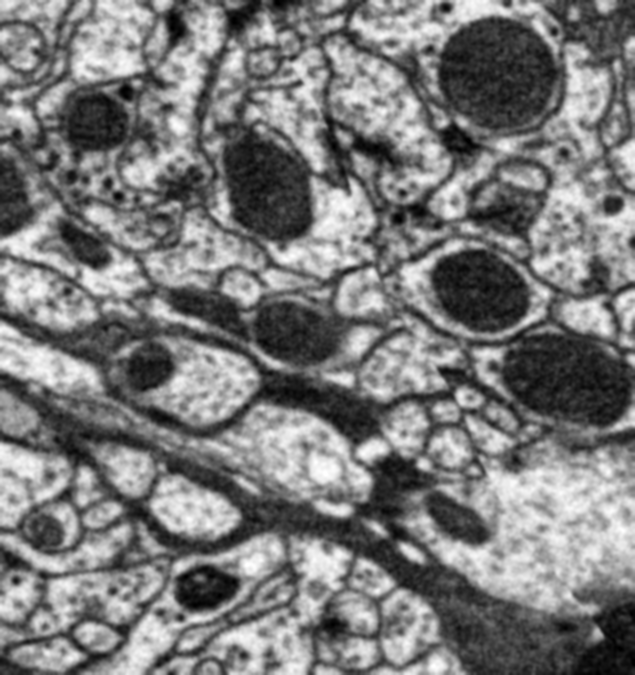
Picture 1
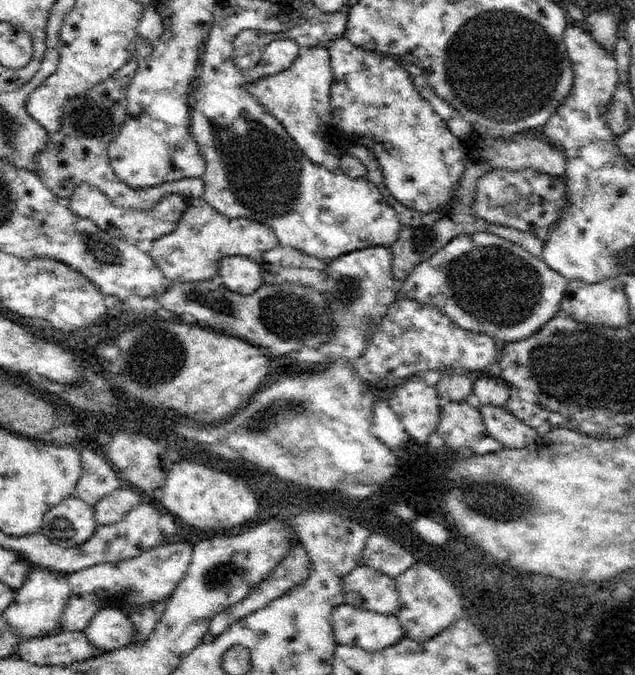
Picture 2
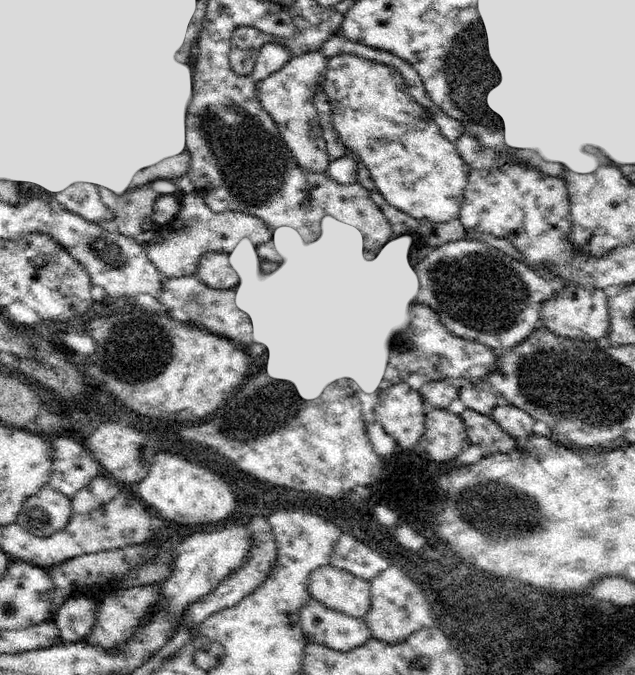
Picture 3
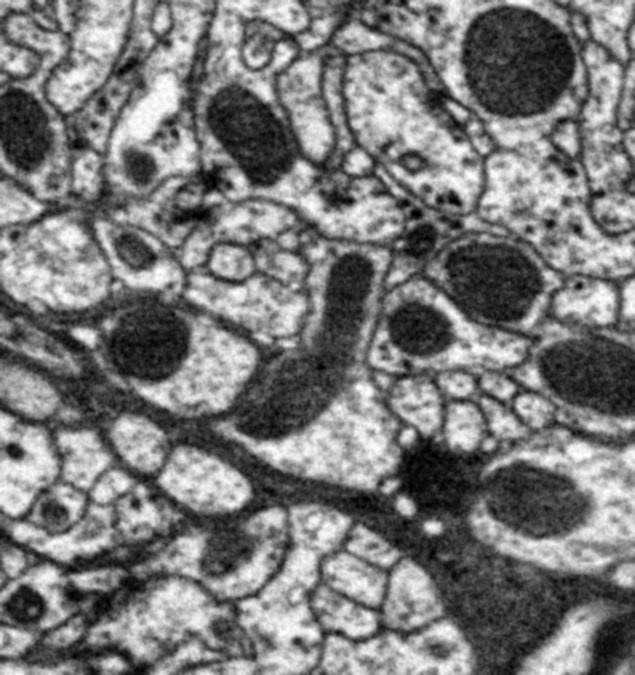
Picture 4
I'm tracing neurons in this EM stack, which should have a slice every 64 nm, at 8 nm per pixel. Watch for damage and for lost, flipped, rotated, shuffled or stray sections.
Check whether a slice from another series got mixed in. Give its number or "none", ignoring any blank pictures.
none

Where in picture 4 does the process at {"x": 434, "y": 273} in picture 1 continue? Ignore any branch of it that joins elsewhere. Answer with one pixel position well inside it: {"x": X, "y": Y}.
{"x": 501, "y": 282}

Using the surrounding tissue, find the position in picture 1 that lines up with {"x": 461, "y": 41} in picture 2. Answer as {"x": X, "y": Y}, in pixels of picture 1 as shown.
{"x": 460, "y": 46}

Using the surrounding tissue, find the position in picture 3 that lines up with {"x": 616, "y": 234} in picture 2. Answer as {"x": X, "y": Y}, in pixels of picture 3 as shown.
{"x": 604, "y": 245}

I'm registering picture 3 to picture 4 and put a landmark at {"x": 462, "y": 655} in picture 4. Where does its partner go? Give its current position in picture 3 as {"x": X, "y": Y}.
{"x": 443, "y": 666}

